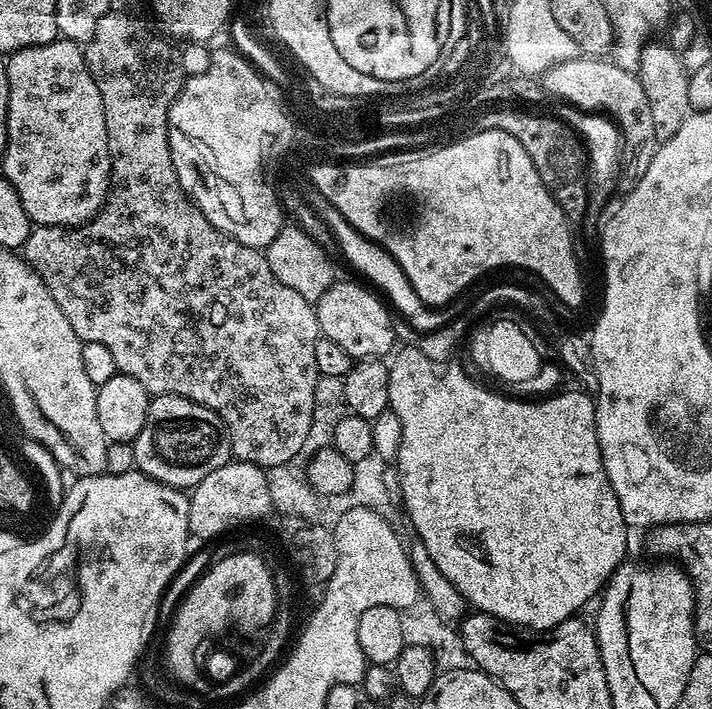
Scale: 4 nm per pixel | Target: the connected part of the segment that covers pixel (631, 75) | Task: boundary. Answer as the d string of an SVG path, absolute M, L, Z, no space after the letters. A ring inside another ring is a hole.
M577 54L571 60L547 69L542 75L542 81L544 81L545 90L550 95L557 96L560 102L569 102L574 108L584 109L585 112L603 114L616 123L616 127L620 129L622 141L623 179L626 178L628 182L635 182L642 178L642 174L646 174L646 166L650 166L658 143L655 138L653 115L650 114L649 100L646 98L639 75L633 69L623 68L612 58Z

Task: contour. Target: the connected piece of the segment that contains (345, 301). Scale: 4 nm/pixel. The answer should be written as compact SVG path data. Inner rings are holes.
M337 279L314 301L320 335L342 346L342 350L346 350L353 361L387 357L397 347L396 328L392 325L393 313L371 287L360 284Z

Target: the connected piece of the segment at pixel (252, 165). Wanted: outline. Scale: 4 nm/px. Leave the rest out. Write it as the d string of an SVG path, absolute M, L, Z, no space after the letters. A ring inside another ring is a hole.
M216 50L212 53L210 66L206 66L206 74L187 77L168 111L168 120L174 120L184 132L212 146L216 162L212 162L210 174L216 178L218 202L226 214L230 214L230 210L242 210L242 218L238 218L242 224L236 224L242 230L233 234L233 238L261 250L274 242L286 224L286 213L280 207L277 189L269 181L270 172L260 172L264 152L276 144L276 136L284 136L284 115L280 111L284 101L282 93L272 83L240 52ZM264 144L268 144L268 148L264 148Z

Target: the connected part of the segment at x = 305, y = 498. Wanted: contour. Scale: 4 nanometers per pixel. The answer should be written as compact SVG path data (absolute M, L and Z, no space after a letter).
M373 452L360 463L353 465L351 490L342 494L326 496L313 492L311 484L307 481L305 467L299 464L292 461L267 469L267 486L270 489L272 507L279 515L298 516L304 518L307 523L334 528L348 510L374 508L379 512L383 511L393 500L395 502L399 491L395 467L388 464L385 468L386 460L378 452Z

